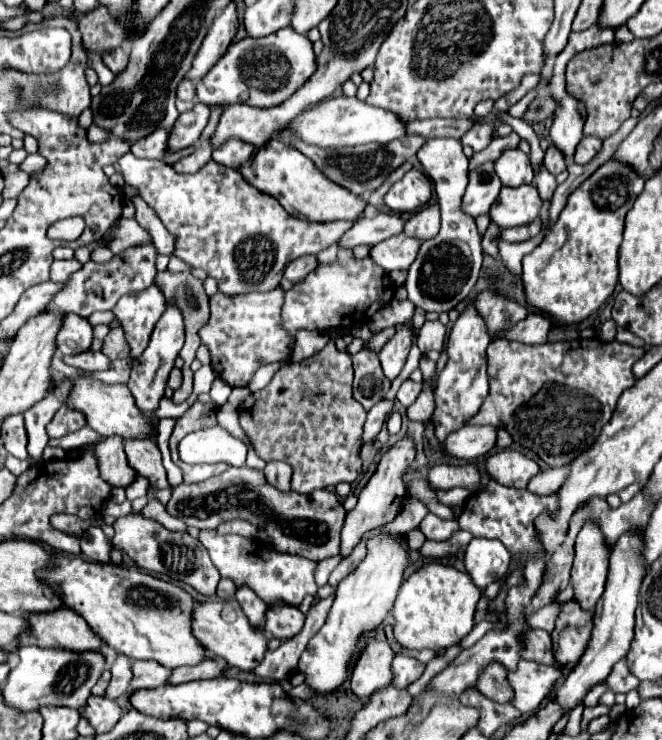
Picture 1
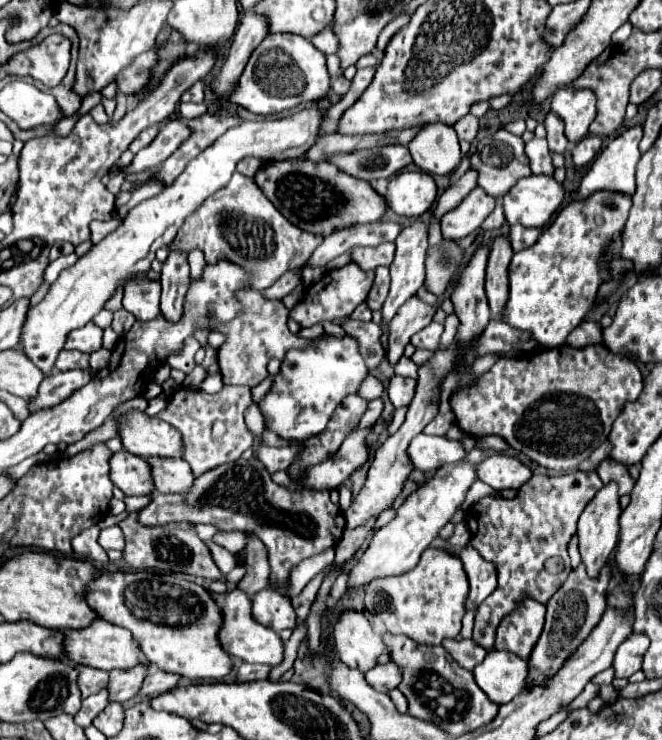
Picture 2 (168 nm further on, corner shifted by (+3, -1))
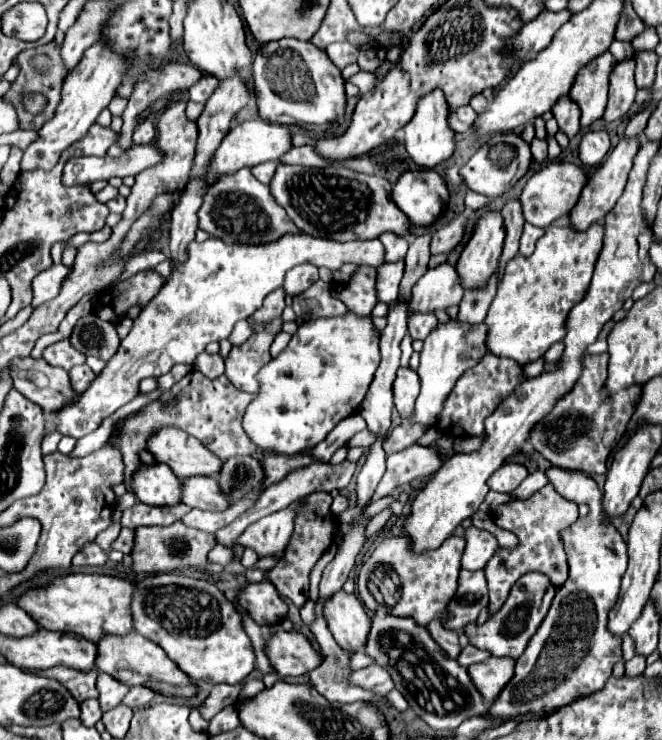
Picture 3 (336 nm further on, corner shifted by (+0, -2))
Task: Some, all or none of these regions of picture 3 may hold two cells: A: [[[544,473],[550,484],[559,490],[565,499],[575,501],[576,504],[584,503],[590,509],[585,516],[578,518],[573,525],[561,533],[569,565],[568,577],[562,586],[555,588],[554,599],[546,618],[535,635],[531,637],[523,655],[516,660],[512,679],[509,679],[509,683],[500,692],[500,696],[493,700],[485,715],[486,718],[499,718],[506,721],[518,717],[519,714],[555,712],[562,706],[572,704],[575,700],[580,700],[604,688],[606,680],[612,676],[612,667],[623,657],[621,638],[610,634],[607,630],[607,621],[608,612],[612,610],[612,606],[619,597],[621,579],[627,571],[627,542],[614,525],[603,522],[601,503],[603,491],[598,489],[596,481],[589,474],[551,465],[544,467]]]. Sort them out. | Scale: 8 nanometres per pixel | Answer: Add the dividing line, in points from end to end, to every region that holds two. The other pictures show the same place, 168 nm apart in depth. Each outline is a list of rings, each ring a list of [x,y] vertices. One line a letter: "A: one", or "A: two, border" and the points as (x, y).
A: one

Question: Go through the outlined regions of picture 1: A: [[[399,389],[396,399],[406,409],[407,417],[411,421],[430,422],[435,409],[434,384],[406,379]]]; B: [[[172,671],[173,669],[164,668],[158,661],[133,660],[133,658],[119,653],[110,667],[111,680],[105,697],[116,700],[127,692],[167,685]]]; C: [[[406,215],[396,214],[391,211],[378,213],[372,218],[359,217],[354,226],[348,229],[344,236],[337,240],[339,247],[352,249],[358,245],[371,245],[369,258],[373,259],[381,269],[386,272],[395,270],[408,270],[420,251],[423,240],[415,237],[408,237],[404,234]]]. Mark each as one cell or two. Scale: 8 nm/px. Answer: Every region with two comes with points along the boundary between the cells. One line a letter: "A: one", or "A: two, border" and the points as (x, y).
A: two, border (423, 382), (415, 401), (405, 408)
B: two, border (133, 660), (131, 663), (132, 676), (128, 686), (130, 691)
C: two, border (402, 232), (387, 238), (372, 246)

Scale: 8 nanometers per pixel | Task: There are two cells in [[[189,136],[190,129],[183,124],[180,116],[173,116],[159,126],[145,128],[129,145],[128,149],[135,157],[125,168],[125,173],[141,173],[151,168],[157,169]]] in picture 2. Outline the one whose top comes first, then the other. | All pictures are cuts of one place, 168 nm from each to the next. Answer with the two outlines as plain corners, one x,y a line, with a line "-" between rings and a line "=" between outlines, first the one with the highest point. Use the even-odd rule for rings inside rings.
173,116
172,119
160,123
158,134
153,142
134,154
133,162
125,168
125,173
141,173
151,168
157,169
189,136
190,129
183,124
180,116
=
153,125
149,126
149,128
145,128
145,130
141,131
141,134
139,134
139,136
133,140
128,149
133,152
133,154
137,154
137,151
141,150
141,148
145,148
145,146
147,146
150,142
153,142
158,134
158,131
158,125

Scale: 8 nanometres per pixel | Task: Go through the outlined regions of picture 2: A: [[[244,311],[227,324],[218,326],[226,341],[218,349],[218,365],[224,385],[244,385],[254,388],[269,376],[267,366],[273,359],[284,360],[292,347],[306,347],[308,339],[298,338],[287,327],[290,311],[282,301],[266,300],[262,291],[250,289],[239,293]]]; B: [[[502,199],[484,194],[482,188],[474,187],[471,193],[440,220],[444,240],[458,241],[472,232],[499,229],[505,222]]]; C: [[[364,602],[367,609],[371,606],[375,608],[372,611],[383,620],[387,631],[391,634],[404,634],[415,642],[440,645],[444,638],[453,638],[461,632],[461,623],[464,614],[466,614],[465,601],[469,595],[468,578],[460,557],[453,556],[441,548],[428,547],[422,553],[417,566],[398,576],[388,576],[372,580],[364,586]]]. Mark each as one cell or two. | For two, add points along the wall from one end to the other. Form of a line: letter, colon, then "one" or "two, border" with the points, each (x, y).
A: one
B: two, border (496, 199), (494, 208), (484, 218), (479, 227), (481, 230)
C: one

